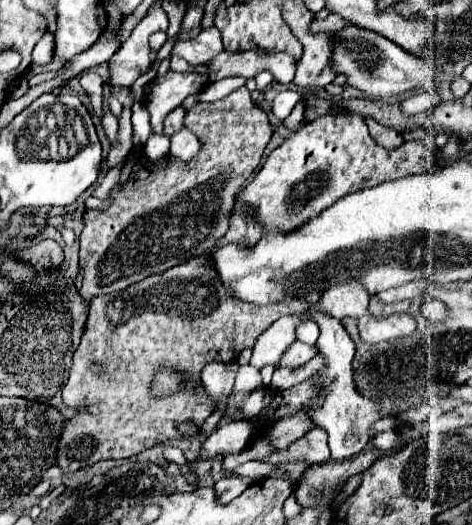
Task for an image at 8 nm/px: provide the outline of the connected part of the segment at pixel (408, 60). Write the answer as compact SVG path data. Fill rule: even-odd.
M347 25L345 29L333 33L333 69L347 75L347 85L369 93L375 99L397 99L401 93L411 89L429 87L435 71L419 57L403 51L397 43L381 37L369 29Z

